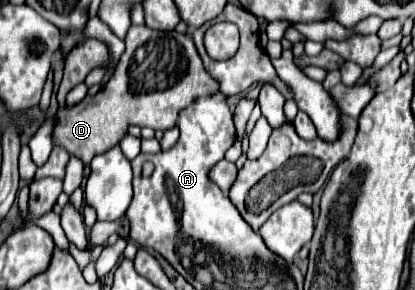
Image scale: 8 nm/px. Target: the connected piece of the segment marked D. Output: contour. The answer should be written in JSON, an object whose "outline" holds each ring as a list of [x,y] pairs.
{"outline":[[[131,25],[125,37],[125,53],[111,81],[93,97],[85,97],[75,107],[61,107],[57,113],[53,143],[63,145],[71,155],[83,159],[85,165],[97,153],[105,153],[121,141],[129,125],[141,125],[167,131],[175,127],[181,109],[199,97],[219,91],[215,81],[203,67],[201,57],[189,35],[177,31],[153,31],[145,25]]]}

